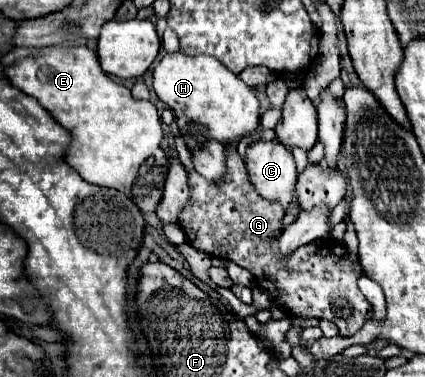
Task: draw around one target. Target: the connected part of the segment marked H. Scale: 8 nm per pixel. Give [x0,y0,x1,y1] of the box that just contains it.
[152,52,260,152]

